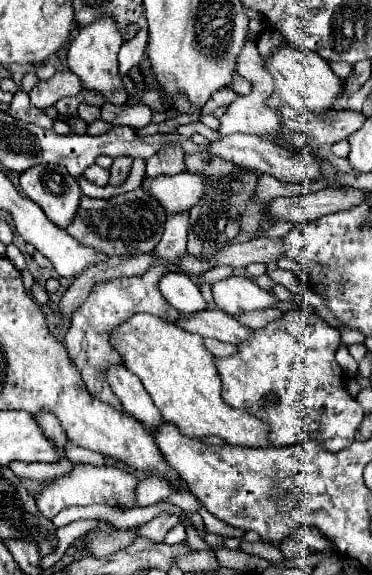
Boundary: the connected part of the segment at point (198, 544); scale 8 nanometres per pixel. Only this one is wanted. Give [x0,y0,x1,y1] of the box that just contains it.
[186,524,210,550]

